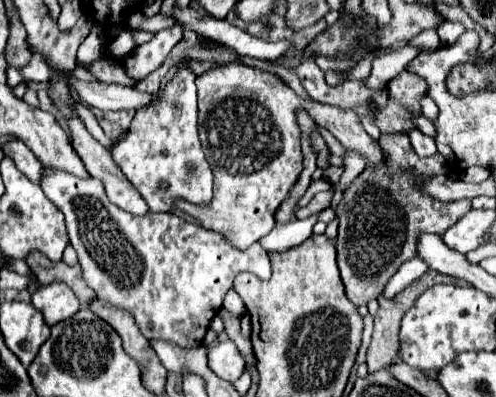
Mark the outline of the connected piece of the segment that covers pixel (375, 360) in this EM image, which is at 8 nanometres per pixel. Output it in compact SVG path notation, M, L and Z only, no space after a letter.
M427 271L423 277L419 277L415 283L411 283L405 291L401 291L395 299L383 299L379 297L379 313L375 317L375 333L373 333L373 341L371 341L371 347L367 351L367 367L369 367L369 373L375 373L379 369L387 369L391 367L393 363L399 361L399 325L401 325L401 319L403 315L407 313L407 309L415 303L415 299L427 289L427 287L433 287L437 283L461 283L449 275L443 275L443 273L437 273L437 271Z

